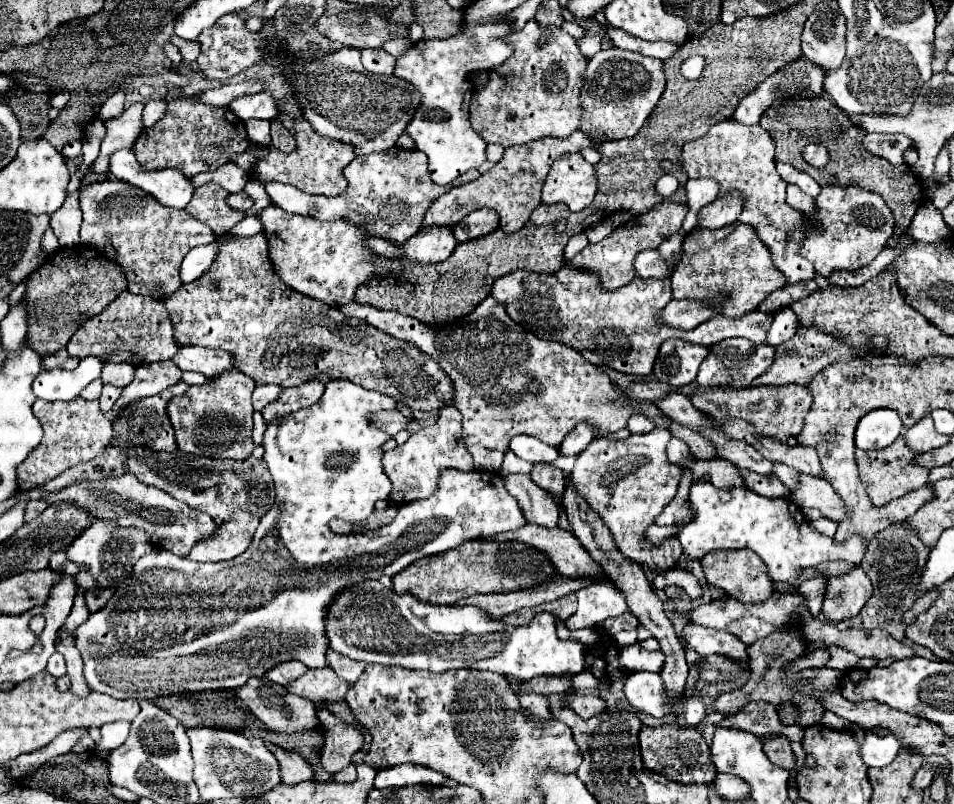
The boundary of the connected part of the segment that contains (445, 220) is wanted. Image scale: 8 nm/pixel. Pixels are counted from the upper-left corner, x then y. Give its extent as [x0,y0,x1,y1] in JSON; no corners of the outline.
[423,131,597,233]

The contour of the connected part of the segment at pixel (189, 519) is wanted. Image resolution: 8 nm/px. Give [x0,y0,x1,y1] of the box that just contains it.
[45,473,217,557]

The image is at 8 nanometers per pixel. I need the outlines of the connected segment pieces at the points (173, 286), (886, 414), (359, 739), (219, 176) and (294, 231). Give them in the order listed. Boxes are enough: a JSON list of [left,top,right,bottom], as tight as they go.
[[81,181,213,301],[855,409,903,451],[317,709,363,775],[191,163,247,193],[259,205,383,307]]

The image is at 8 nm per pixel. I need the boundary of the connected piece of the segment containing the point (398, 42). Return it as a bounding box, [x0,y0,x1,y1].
[383,37,411,57]

